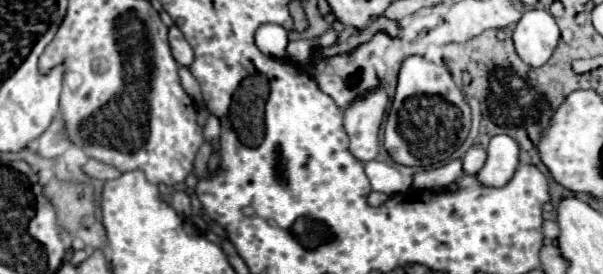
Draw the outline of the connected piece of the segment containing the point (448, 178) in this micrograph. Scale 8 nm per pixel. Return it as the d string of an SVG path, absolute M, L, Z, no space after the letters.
M450 160L446 164L416 172L412 186L420 190L442 190L454 184L462 174L462 162Z

